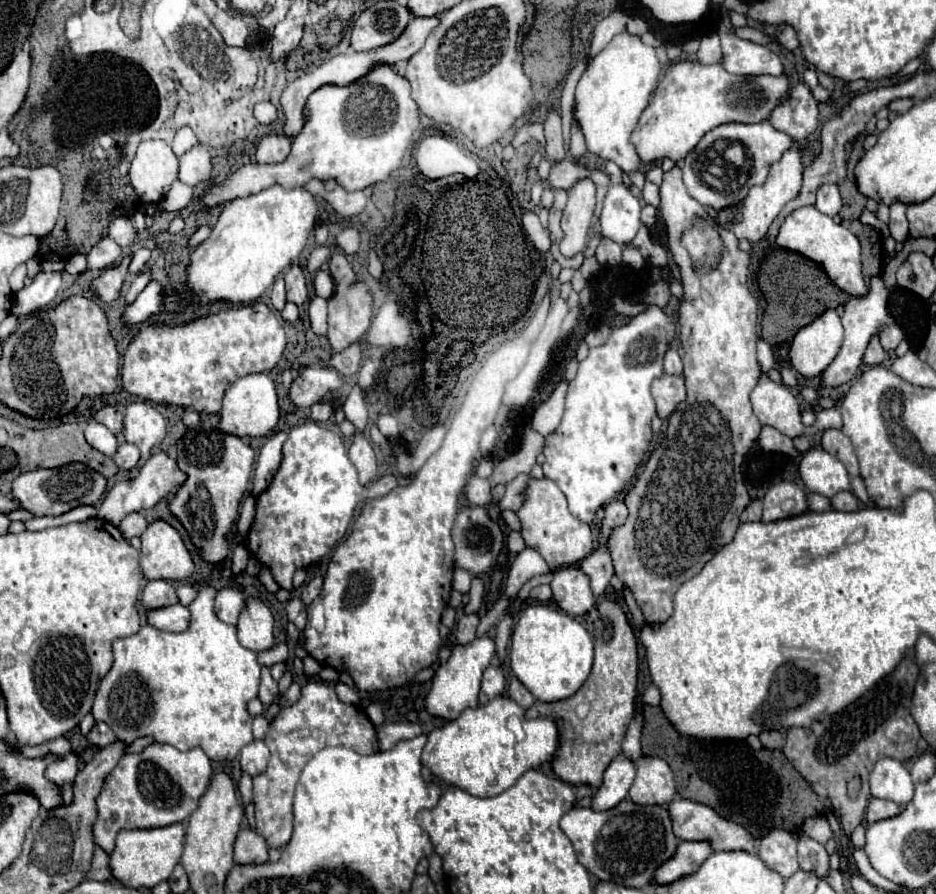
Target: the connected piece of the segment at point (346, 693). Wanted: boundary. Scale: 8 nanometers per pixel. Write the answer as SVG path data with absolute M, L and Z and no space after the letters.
M336 683L334 689L336 689L336 695L338 695L340 701L352 703L352 705L360 705L360 693L356 689L352 689L352 687L344 685L344 683Z

